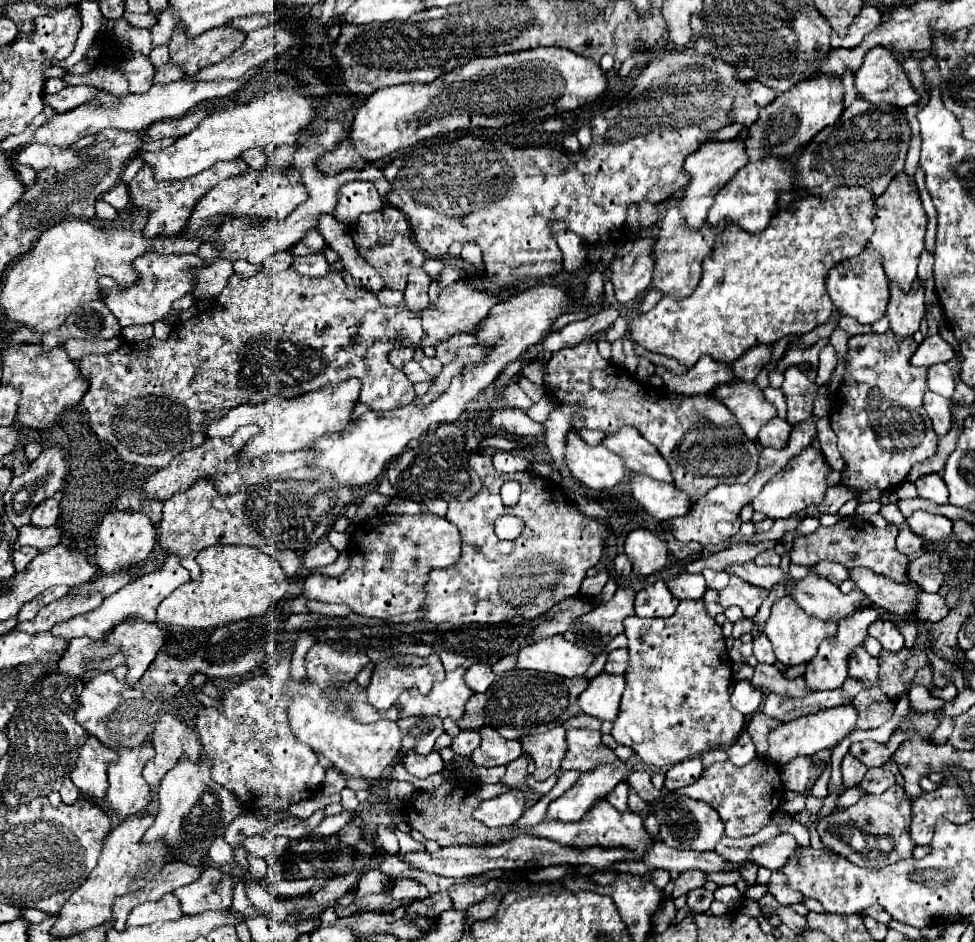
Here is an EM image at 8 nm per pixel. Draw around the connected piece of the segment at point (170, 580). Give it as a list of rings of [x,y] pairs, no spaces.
[[[171,557],[171,559],[165,559],[161,571],[155,571],[155,573],[149,573],[149,575],[143,575],[135,581],[131,581],[129,585],[125,585],[123,589],[119,589],[117,593],[113,593],[111,597],[107,597],[99,609],[93,609],[85,615],[77,615],[73,619],[67,619],[63,623],[57,623],[51,633],[57,635],[57,637],[63,637],[67,641],[71,641],[73,637],[81,637],[81,635],[87,635],[91,639],[103,639],[113,627],[117,627],[119,623],[123,623],[125,619],[131,619],[131,617],[139,617],[139,619],[145,619],[145,621],[155,621],[155,613],[157,613],[157,607],[159,603],[169,595],[173,593],[179,585],[183,585],[185,581],[189,579],[189,571],[179,563],[179,559]]]

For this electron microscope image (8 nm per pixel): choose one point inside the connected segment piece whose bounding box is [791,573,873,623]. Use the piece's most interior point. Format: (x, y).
(818, 597)

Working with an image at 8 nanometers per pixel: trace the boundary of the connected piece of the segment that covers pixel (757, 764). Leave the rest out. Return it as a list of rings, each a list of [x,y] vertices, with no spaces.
[[[753,759],[745,767],[735,767],[729,761],[713,763],[703,771],[703,775],[683,789],[677,789],[679,795],[687,795],[689,799],[703,801],[711,805],[723,819],[729,837],[747,837],[769,825],[771,815],[781,805],[781,779],[775,763],[769,759]]]

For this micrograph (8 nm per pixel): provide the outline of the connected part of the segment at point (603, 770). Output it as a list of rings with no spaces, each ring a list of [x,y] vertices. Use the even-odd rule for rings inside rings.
[[[615,761],[611,765],[601,765],[589,773],[581,773],[569,791],[549,803],[545,819],[559,819],[565,823],[583,819],[589,807],[611,793],[615,785],[627,777],[627,773],[629,767],[623,761]]]

